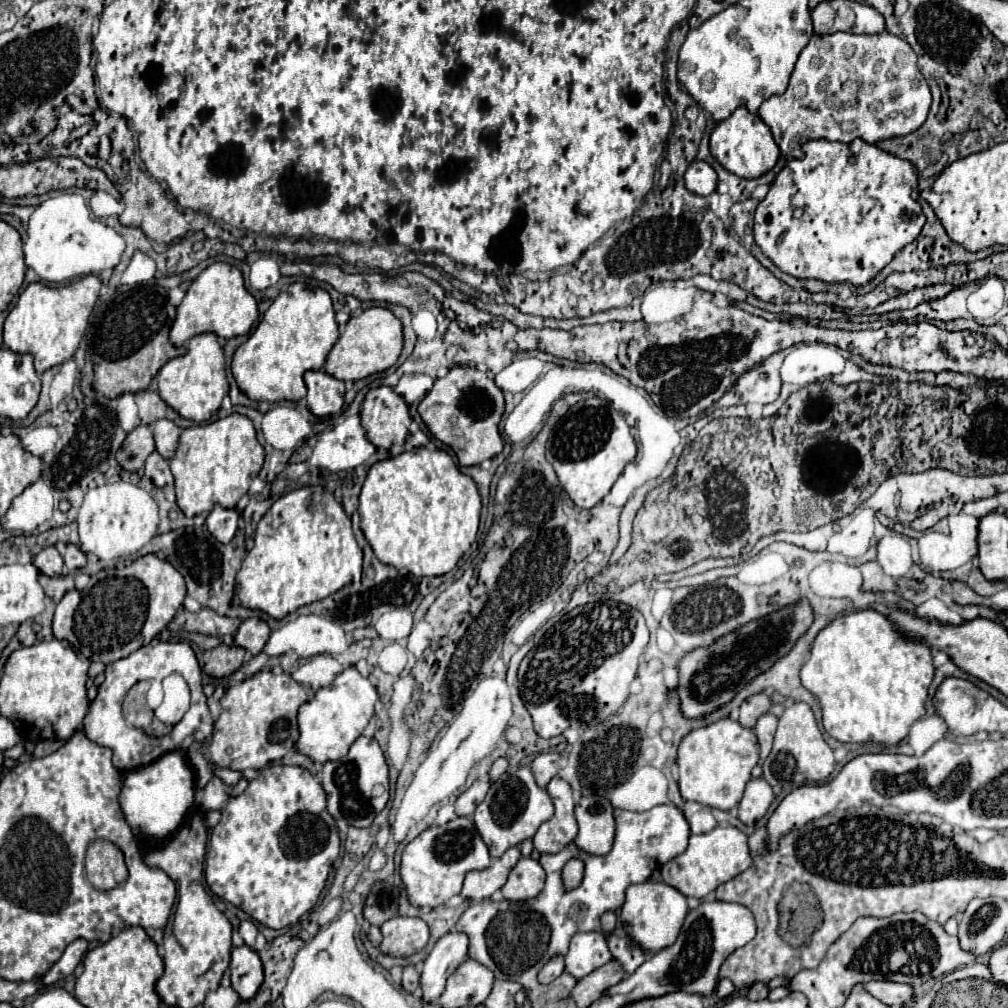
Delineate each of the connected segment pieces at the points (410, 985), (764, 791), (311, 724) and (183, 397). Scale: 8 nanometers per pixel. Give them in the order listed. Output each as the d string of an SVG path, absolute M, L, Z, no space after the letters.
M404 966L404 974L402 974L402 990L406 990L408 994L414 994L418 990L420 984L420 976L414 970L414 966Z
M764 778L750 780L744 790L744 798L738 804L740 822L746 826L756 824L760 818L764 818L772 800L774 800L772 788L768 786L768 782L764 782Z
M354 666L340 672L334 682L326 688L320 688L310 702L304 702L298 710L298 728L302 728L302 736L296 740L296 750L312 758L314 762L336 762L344 754L356 738L362 736L370 718L374 716L374 704L378 700L376 688L364 678Z
M198 334L190 338L186 344L186 354L166 362L160 368L156 380L158 392L164 398L164 402L168 402L168 406L176 410L182 418L194 422L210 420L218 412L222 398L228 394L226 362L218 338L214 334Z

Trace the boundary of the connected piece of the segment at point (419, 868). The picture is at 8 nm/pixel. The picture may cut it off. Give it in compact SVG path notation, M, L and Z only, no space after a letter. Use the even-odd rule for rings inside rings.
M456 818L444 826L432 826L406 844L402 852L400 876L408 894L408 902L416 908L436 908L448 902L462 890L462 882L468 872L484 870L490 866L490 854L480 834L476 834L470 818Z

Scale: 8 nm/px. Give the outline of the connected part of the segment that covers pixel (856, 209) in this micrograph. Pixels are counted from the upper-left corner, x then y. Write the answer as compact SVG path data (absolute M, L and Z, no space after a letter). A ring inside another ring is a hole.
M812 140L806 142L802 146L804 150L804 158L802 160L788 160L786 168L776 176L776 180L770 186L768 196L758 204L756 208L756 216L754 216L754 240L760 246L760 250L786 274L794 276L794 278L814 278L814 280L822 280L828 284L840 284L840 282L850 282L854 286L864 286L866 282L870 282L892 258L898 250L902 250L906 244L914 242L924 226L924 214L922 208L916 200L912 200L912 190L918 186L918 174L916 170L912 170L910 162L904 162L900 158L892 158L892 154L880 150L874 144L868 144L864 140L854 140L852 144L842 144L842 142L830 142L830 140Z

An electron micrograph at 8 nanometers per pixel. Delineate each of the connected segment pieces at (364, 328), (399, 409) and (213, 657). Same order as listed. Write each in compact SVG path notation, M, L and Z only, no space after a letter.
M374 306L374 308L364 310L360 316L350 318L350 322L346 324L346 330L342 332L342 336L330 350L324 370L338 380L356 382L370 374L384 372L390 366L394 366L400 352L402 352L402 324L400 324L400 320L388 308Z
M380 386L366 394L360 418L368 440L384 450L390 450L394 444L402 446L412 422L408 404L390 386Z
M220 644L210 652L208 662L204 664L204 672L212 678L224 678L236 672L246 658L246 650L240 646L226 646Z

